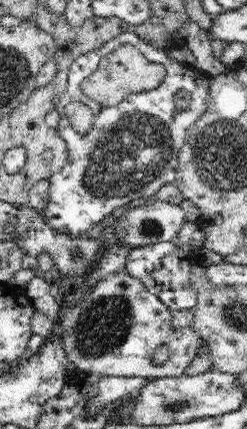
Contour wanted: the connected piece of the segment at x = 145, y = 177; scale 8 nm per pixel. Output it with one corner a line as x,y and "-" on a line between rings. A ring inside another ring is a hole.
129,29
103,41
93,51
79,53
73,61
69,69
67,92
56,107
59,112
56,133
67,142
67,163
47,180
48,205
43,217
51,227
63,233
79,235
119,207
156,199
164,185
171,185
175,177
179,177
179,150
184,146
191,127
209,111
211,83
215,77
171,59
167,52
167,48
155,47
139,37
134,29
-
119,43
132,43
149,61
165,66
166,75
156,89
129,93
114,107
100,106
85,97
78,84
83,77
96,71
101,56
-
180,88
189,91
191,97
187,111
178,111
172,101
174,92
-
75,102
83,103
92,112
94,123
89,132
74,130
70,119
64,114
66,106

